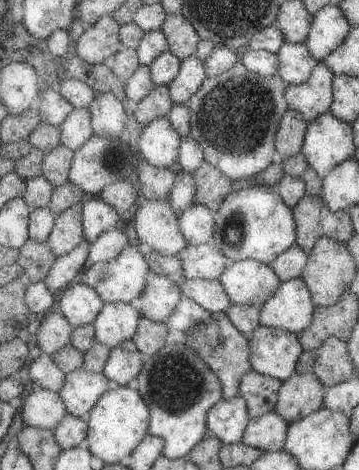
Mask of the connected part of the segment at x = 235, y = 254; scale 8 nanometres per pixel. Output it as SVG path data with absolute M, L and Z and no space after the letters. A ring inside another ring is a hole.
M249 186L231 190L214 212L210 243L230 260L254 259L269 265L278 254L294 245L291 209L280 200L273 187Z

